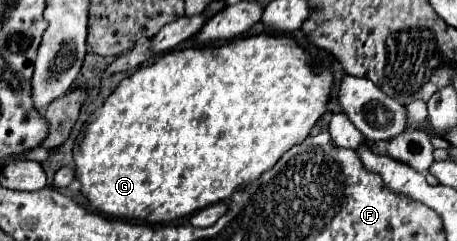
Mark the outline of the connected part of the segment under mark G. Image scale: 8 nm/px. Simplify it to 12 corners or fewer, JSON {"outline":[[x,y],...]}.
{"outline":[[263,32],[91,114],[81,192],[167,224],[301,144],[333,72]]}

